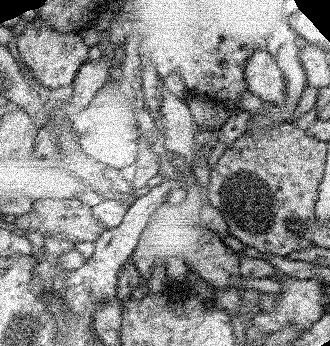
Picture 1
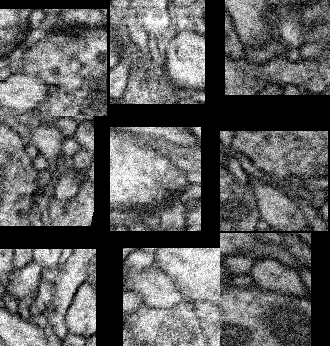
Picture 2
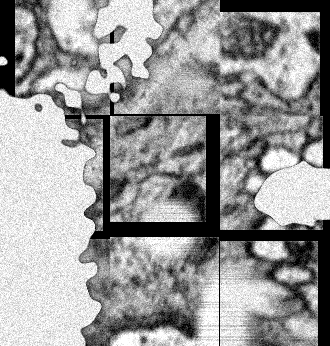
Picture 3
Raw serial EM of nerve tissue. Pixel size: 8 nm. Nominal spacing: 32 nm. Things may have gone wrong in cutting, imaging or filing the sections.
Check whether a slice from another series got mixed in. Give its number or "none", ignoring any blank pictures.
3

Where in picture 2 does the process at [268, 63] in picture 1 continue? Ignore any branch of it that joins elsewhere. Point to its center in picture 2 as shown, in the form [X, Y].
[21, 92]

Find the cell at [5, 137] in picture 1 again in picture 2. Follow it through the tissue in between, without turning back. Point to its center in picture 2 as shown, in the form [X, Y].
[175, 331]

